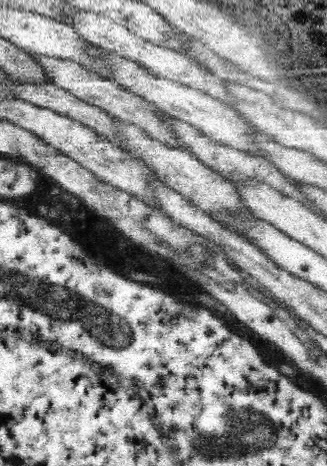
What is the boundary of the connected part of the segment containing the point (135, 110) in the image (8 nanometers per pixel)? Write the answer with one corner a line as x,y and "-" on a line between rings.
44,56
32,57
35,57
35,59
45,68
44,70
47,71
48,78
52,79
54,85
67,89
69,92
72,92
75,97
78,97
78,99
84,102
108,111
108,113
112,114
119,121
137,125
154,141
159,141
174,149
188,152
188,146
176,136
174,126
172,126
170,122
166,122
166,119
168,119
168,116
166,116
167,113
156,105
156,103
147,101
144,97
137,95
114,81
102,79
101,77
90,73
88,70
84,69
84,67
78,65
78,63
60,61

